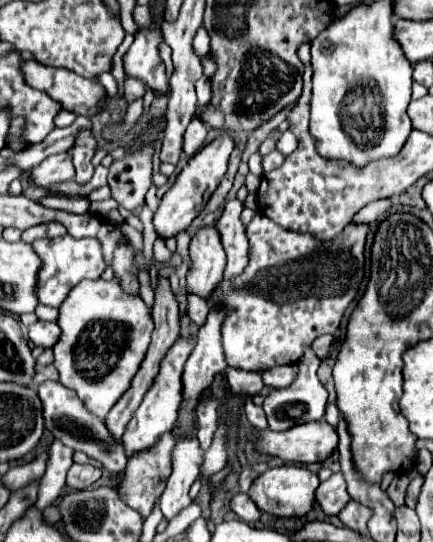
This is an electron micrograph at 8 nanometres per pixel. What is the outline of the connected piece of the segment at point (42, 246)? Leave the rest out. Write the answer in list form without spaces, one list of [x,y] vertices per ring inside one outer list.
[[[69,234],[61,236],[61,238],[53,238],[53,240],[35,240],[31,244],[37,252],[37,256],[41,258],[41,270],[37,274],[37,300],[39,304],[45,306],[53,306],[59,308],[65,300],[65,296],[69,294],[69,290],[81,282],[83,278],[99,278],[103,274],[103,270],[107,268],[105,260],[103,260],[103,252],[101,252],[101,244],[95,238],[81,238],[75,240]]]

